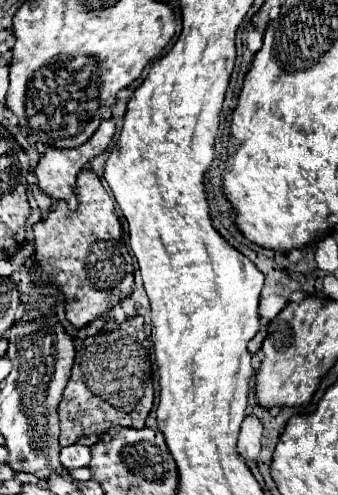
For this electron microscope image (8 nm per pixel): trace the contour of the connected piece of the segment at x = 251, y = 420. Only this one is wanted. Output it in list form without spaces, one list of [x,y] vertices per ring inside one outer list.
[[[248,414],[242,420],[240,426],[240,436],[238,436],[238,454],[246,460],[256,460],[260,452],[260,438],[262,438],[262,422],[254,416]]]

